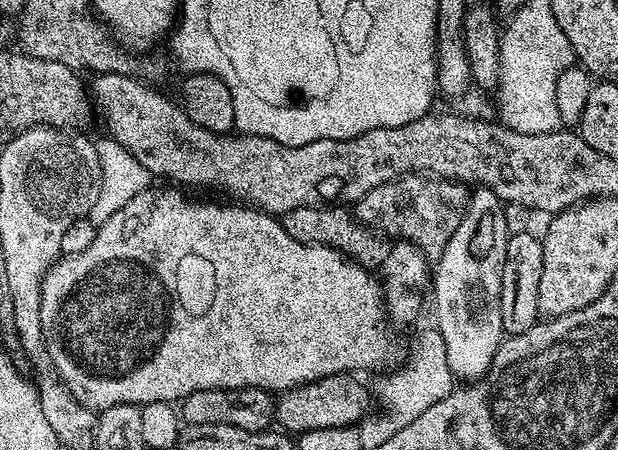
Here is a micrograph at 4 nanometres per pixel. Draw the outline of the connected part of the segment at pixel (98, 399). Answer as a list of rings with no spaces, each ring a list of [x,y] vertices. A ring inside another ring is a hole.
[[[164,185],[161,191],[144,190],[130,199],[110,217],[110,221],[99,224],[94,242],[83,253],[65,255],[56,260],[42,281],[42,333],[44,350],[51,370],[60,376],[71,393],[83,407],[91,407],[99,413],[134,403],[143,405],[162,401],[175,404],[190,393],[202,389],[238,389],[257,387],[263,391],[283,393],[303,383],[317,383],[322,377],[376,371],[384,367],[396,355],[392,335],[384,328],[386,308],[382,283],[369,268],[335,251],[332,247],[318,247],[311,243],[294,241],[286,233],[279,218],[267,215],[251,205],[222,207],[218,203],[196,203],[188,201],[182,192],[172,185]]]

